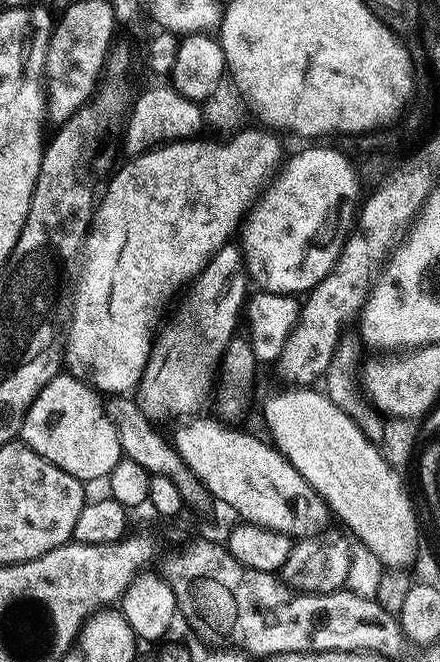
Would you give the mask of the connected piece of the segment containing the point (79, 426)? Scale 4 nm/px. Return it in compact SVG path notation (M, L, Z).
M61 374L34 398L20 428L23 443L82 482L103 481L122 459L120 435L103 399L83 380Z

